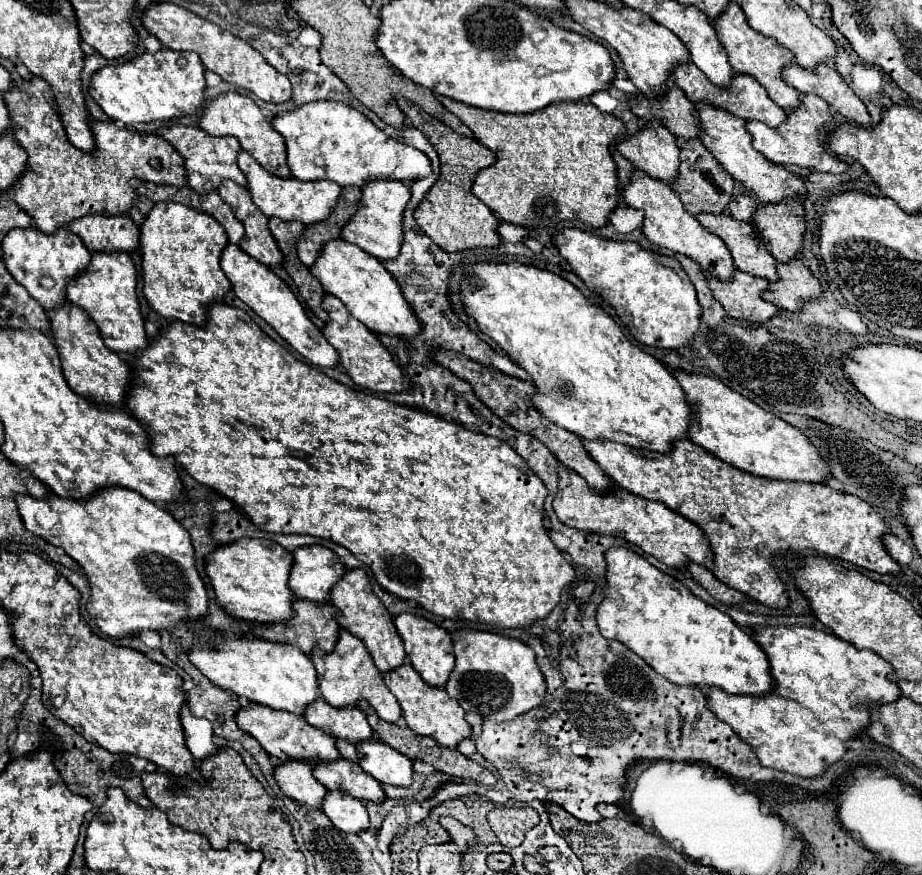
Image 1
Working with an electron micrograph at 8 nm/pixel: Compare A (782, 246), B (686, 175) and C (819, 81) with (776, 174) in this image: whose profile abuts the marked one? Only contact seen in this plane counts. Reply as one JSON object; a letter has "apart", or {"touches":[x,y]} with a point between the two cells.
{"A":{"touches":[781,201]},"B":{"touches":[716,159]},"C":"apart"}

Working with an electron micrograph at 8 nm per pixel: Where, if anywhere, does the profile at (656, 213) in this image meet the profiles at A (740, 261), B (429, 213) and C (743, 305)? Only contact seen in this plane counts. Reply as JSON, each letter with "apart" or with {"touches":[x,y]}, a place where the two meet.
{"A":{"touches":[719,238]},"B":"apart","C":{"touches":[722,280]}}

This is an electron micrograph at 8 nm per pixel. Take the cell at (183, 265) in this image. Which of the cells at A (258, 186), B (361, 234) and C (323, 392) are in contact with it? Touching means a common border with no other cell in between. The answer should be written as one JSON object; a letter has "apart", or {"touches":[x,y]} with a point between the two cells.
{"A":"apart","B":"apart","C":{"touches":[206,316]}}

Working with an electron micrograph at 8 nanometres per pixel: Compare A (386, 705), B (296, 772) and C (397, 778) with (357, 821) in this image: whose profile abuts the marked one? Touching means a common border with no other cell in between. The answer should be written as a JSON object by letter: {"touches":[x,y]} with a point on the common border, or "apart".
{"A":"apart","B":{"touches":[324,800]},"C":"apart"}

